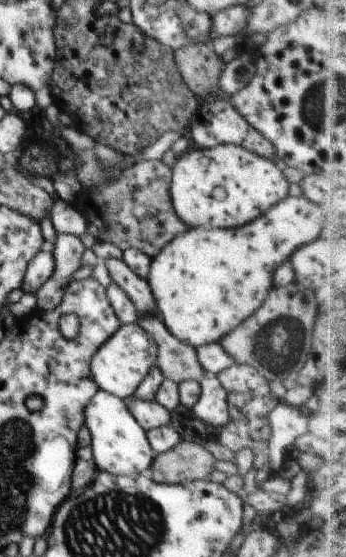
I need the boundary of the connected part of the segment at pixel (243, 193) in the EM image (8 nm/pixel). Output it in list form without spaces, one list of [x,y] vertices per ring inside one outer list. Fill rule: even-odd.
[[[218,144],[214,148],[195,149],[176,158],[172,167],[170,196],[177,215],[189,228],[204,227],[236,228],[257,219],[267,213],[279,201],[295,191],[294,176],[277,168],[273,159],[264,158],[243,146]]]

